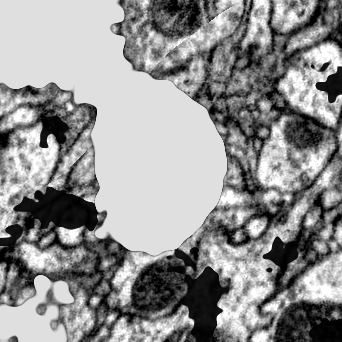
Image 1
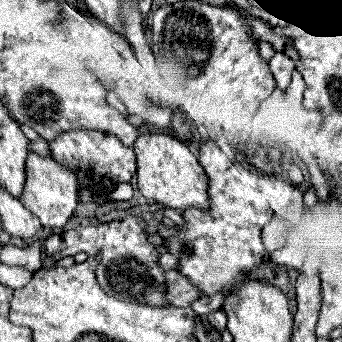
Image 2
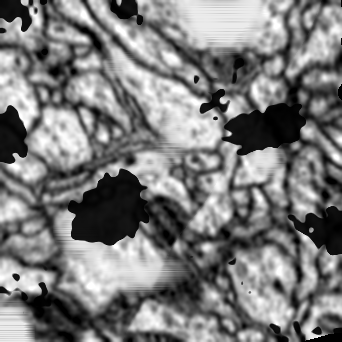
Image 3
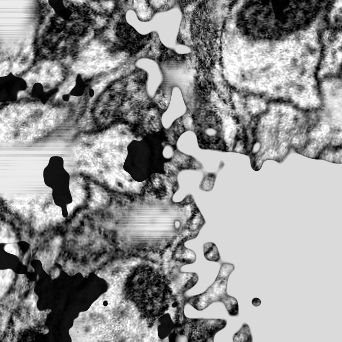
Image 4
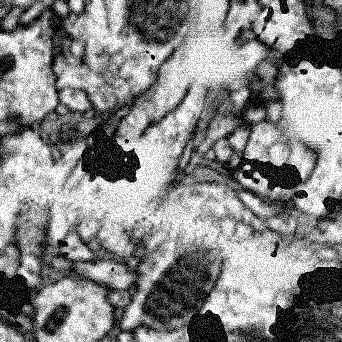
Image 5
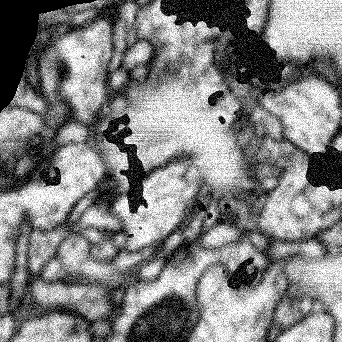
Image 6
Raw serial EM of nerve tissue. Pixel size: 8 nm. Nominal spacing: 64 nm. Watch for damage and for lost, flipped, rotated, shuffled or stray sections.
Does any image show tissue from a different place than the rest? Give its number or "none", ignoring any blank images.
4

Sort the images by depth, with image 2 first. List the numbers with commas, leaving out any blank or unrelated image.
2, 3, 5, 6, 1

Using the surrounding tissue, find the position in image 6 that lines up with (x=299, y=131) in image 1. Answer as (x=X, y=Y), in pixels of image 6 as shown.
(x=285, y=149)

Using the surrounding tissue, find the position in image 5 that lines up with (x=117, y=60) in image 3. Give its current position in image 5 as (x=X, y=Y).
(x=192, y=109)

